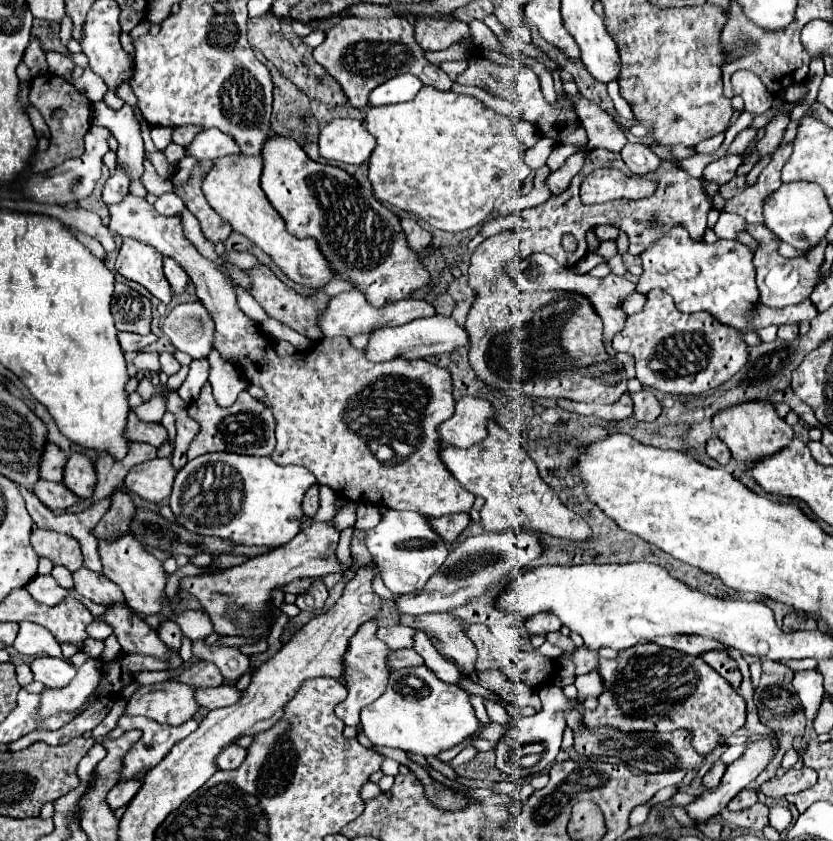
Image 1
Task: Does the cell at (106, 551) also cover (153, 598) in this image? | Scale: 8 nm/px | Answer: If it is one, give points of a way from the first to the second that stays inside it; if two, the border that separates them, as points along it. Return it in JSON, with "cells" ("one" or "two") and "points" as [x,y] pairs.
{"cells":"one","points":[[120,567]]}

